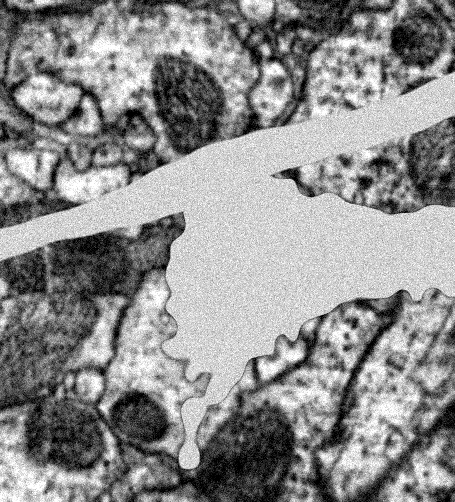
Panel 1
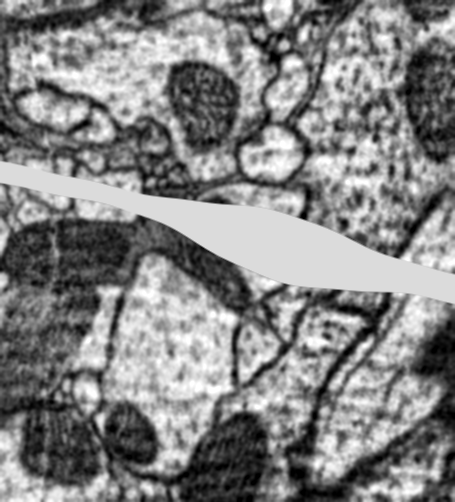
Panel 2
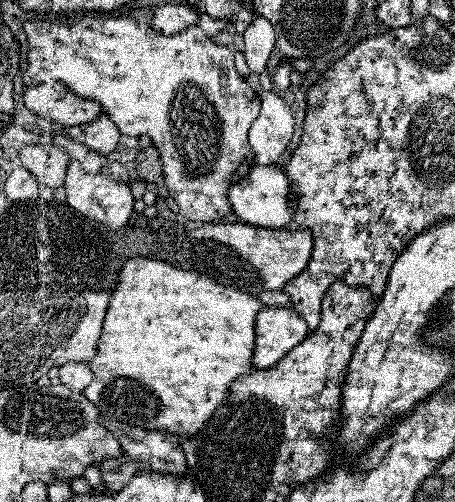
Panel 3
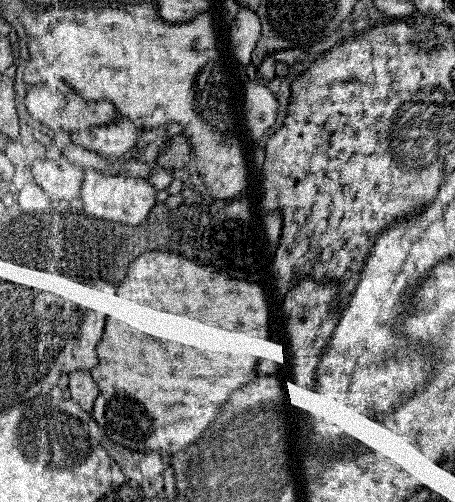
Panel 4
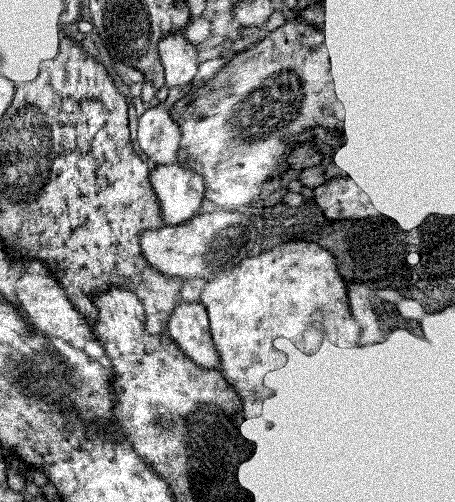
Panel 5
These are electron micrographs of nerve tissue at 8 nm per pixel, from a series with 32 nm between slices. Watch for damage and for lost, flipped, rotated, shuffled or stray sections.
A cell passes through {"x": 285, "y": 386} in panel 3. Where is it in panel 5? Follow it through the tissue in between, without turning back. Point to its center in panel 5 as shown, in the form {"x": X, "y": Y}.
{"x": 191, "y": 430}

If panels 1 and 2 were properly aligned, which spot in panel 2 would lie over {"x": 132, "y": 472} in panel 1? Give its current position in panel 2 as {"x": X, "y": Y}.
{"x": 126, "y": 495}

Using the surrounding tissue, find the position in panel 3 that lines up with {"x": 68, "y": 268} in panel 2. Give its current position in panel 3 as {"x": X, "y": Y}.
{"x": 57, "y": 270}

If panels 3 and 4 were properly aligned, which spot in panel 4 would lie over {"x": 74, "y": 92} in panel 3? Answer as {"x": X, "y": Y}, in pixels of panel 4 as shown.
{"x": 81, "y": 89}

